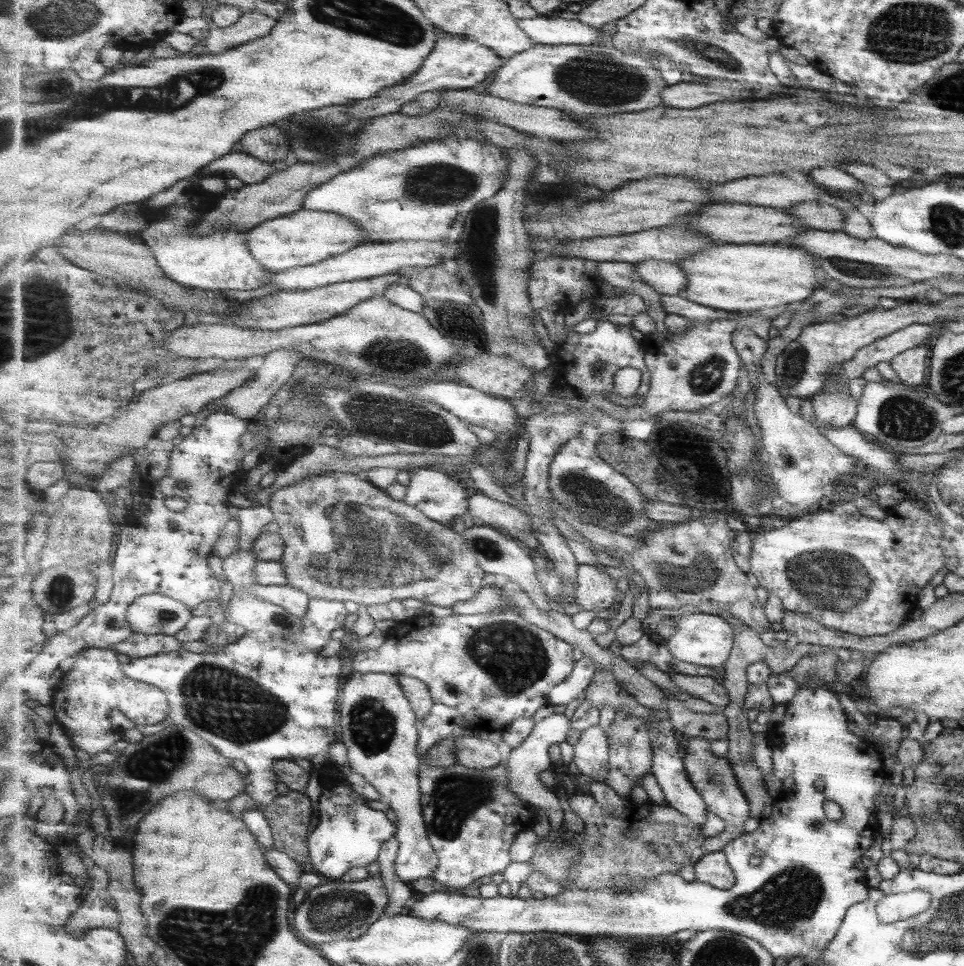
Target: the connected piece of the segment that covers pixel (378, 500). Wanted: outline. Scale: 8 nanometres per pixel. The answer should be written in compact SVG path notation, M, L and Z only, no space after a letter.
M325 471L322 475L314 477L305 477L295 481L293 484L285 488L276 490L270 496L270 507L274 512L274 522L279 526L279 533L283 537L285 543L285 552L281 565L285 569L287 577L287 585L298 588L306 592L311 599L321 598L323 600L335 600L343 602L351 600L360 605L388 604L393 600L407 600L413 598L423 603L442 606L443 608L453 608L455 604L461 601L471 600L483 588L483 576L485 571L479 567L479 561L475 558L474 552L471 552L469 545L466 543L465 537L458 534L451 527L441 524L439 521L431 520L415 505L410 505L405 500L393 500L389 494L371 481L361 480L352 472L343 471Z

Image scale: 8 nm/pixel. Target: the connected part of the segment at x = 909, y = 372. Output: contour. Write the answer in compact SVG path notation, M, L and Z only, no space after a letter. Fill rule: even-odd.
M922 345L895 356L889 362L901 383L918 388L918 385L923 382L925 368L927 368L925 364L927 352L929 350Z

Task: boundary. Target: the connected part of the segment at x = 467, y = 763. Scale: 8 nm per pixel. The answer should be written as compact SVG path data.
M471 735L456 736L455 757L458 764L469 769L493 769L505 763L507 751L491 741Z

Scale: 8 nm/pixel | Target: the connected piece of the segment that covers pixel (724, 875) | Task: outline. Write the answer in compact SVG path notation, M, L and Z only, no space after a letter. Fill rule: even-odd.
M723 851L703 855L694 869L698 882L713 884L723 891L731 889L736 883L734 870Z

